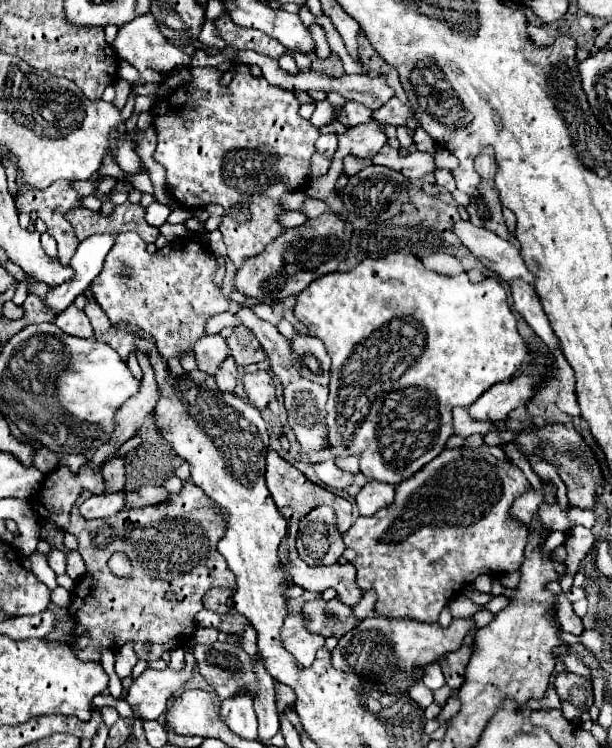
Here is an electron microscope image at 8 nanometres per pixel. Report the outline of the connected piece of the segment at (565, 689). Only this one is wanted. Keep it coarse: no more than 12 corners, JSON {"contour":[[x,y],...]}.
{"contour":[[559,673],[555,691],[569,721],[593,705],[593,683]]}

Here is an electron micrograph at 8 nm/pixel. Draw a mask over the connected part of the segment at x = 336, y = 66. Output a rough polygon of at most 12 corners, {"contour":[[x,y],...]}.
{"contour":[[315,53],[313,71],[321,71],[333,77],[343,75],[343,65],[337,55],[329,59],[317,59]]}

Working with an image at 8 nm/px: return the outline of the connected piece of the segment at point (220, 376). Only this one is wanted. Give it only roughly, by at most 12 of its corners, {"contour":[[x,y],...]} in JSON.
{"contour":[[227,357],[217,375],[223,393],[235,393],[239,373],[233,357]]}

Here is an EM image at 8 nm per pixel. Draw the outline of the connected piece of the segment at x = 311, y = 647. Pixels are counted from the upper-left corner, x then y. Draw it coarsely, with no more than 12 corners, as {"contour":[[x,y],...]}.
{"contour":[[289,615],[281,629],[287,651],[305,667],[325,637],[307,629],[305,615]]}

